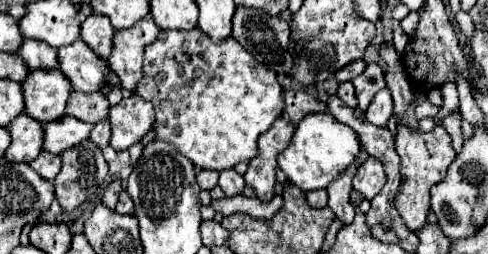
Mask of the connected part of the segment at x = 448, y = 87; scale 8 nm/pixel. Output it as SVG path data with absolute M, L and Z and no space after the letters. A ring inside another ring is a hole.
M446 83L441 88L443 98L443 105L441 110L433 117L437 124L441 124L443 119L459 110L459 98L456 85L453 83Z

